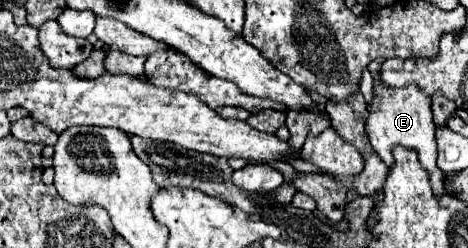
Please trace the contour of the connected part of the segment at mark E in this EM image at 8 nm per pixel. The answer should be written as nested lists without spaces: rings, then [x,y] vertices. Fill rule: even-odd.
[[[382,80],[374,82],[374,96],[368,106],[368,120],[366,120],[366,134],[372,142],[376,154],[386,162],[392,164],[392,146],[404,144],[406,148],[414,148],[420,156],[422,166],[430,172],[432,190],[436,196],[442,196],[444,190],[444,172],[436,166],[436,148],[434,148],[434,120],[430,112],[430,96],[426,96],[416,84],[408,84],[404,88],[390,88]]]

